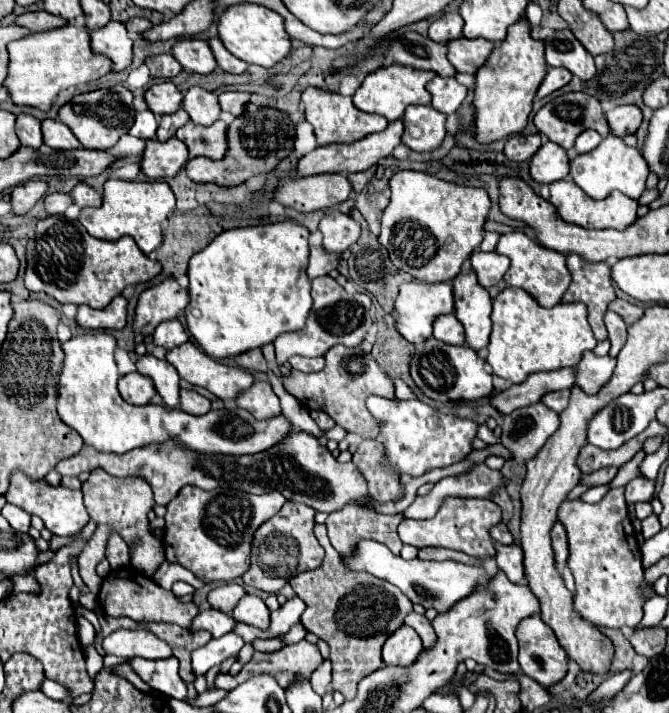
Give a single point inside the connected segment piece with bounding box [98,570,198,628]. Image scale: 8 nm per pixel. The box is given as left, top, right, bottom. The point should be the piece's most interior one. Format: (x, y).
(139, 598)

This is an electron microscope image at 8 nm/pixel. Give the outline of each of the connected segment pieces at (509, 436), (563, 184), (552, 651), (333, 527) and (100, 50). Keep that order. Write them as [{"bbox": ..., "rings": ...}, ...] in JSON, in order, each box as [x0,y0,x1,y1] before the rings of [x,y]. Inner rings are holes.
[{"bbox":[502,402,558,464],"rings":[[[536,402],[504,416],[502,444],[514,454],[518,464],[524,464],[540,452],[544,442],[558,430],[558,426],[558,414],[548,410],[542,402]]]},{"bbox":[550,180,638,230],"rings":[[[560,180],[560,182],[550,184],[550,204],[554,204],[556,214],[564,222],[576,224],[582,228],[596,228],[596,230],[604,230],[604,228],[624,230],[636,220],[636,210],[638,210],[636,200],[628,198],[622,192],[612,192],[604,200],[594,200],[586,192],[582,192],[582,188],[578,188],[572,180]]]},{"bbox":[516,616,566,688],"rings":[[[530,616],[520,622],[516,638],[520,644],[518,662],[526,676],[544,688],[554,686],[566,676],[566,652],[540,616]]]},{"bbox":[326,504,402,556],"rings":[[[350,504],[346,508],[342,508],[340,512],[332,512],[328,514],[328,520],[326,520],[326,526],[328,526],[328,538],[330,538],[330,544],[340,552],[340,556],[352,556],[352,552],[356,550],[356,544],[364,538],[368,540],[376,540],[384,546],[390,548],[392,554],[400,554],[402,550],[402,540],[398,538],[398,524],[402,522],[402,516],[400,514],[394,514],[394,516],[384,516],[384,514],[376,514],[372,508],[364,508],[364,506],[356,506],[356,504]]]},{"bbox":[90,22,132,72],"rings":[[[108,22],[104,28],[90,32],[90,48],[94,54],[104,54],[112,60],[112,72],[122,72],[132,64],[132,40],[122,22]]]}]

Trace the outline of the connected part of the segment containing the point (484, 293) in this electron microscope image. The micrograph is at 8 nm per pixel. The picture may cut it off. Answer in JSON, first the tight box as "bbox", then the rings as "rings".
{"bbox":[452,270,492,352],"rings":[[[472,270],[466,276],[456,276],[452,280],[452,290],[456,300],[454,314],[464,326],[466,344],[476,352],[484,352],[492,326],[492,300],[488,296],[488,290],[478,284]]]}

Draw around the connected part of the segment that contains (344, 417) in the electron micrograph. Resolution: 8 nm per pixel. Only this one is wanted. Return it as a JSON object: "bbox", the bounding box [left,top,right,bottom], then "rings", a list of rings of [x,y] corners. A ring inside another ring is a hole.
{"bbox":[282,346,396,438],"rings":[[[334,346],[326,352],[324,370],[314,372],[314,374],[304,374],[304,372],[292,370],[292,374],[282,380],[284,380],[284,388],[294,398],[302,400],[304,406],[324,410],[346,432],[360,434],[362,438],[376,438],[380,432],[380,424],[376,424],[376,418],[366,408],[366,398],[370,394],[384,396],[384,398],[396,398],[394,382],[384,374],[384,370],[380,370],[380,366],[360,346],[356,346],[356,348]]]}

